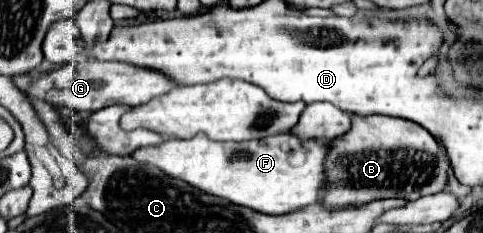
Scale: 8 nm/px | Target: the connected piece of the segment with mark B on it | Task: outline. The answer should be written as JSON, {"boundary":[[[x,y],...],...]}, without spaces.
{"boundary":[[[351,113],[351,129],[329,141],[323,165],[327,183],[321,189],[321,205],[351,207],[387,197],[413,201],[443,191],[449,161],[439,151],[433,135],[419,123],[387,115]]]}

